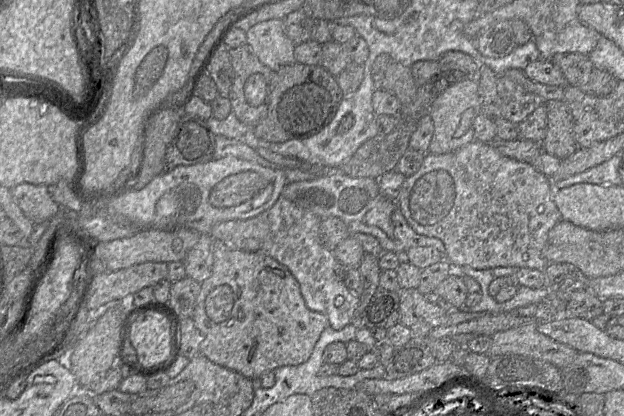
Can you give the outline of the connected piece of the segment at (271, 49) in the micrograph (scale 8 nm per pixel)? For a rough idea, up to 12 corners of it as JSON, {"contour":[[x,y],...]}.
{"contour":[[283,19],[252,26],[247,44],[272,71],[296,63]]}

